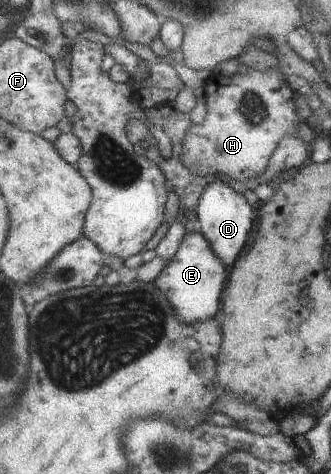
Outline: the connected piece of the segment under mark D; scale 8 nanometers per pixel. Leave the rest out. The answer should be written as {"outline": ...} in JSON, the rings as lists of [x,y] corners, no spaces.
{"outline":[[[214,178],[214,181],[203,189],[195,208],[199,233],[207,241],[207,245],[211,246],[213,255],[223,263],[223,267],[231,265],[235,257],[248,246],[255,227],[255,212],[242,195],[220,182],[219,178]]]}

